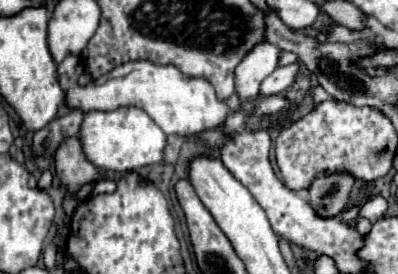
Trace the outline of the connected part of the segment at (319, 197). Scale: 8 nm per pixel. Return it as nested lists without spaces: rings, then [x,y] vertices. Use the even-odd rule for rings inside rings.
[[[332,174],[320,176],[308,188],[310,204],[320,216],[338,216],[346,210],[350,192],[354,186],[354,178],[350,174]]]

